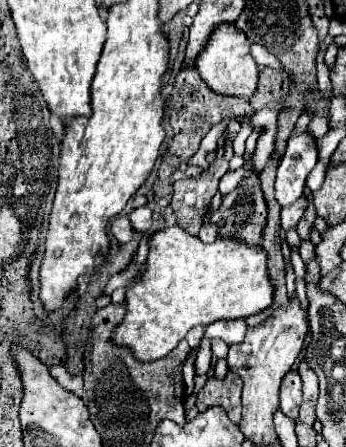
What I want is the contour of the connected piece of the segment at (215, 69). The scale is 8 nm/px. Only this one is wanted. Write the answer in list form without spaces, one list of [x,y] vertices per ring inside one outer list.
[[[231,22],[219,24],[211,34],[209,40],[205,44],[205,48],[201,50],[201,54],[195,60],[195,68],[201,72],[201,78],[209,84],[209,88],[217,94],[225,94],[225,96],[241,96],[241,98],[249,98],[251,92],[255,92],[257,88],[257,64],[249,54],[249,40],[247,36],[243,36],[243,32],[239,32]]]

